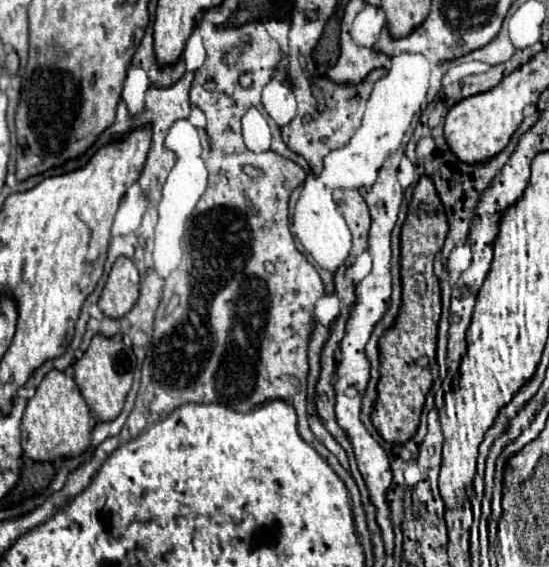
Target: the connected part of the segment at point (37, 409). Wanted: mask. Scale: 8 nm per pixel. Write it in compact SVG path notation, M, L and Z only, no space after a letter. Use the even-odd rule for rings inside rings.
M50 370L42 384L36 388L36 394L34 398L28 400L26 404L26 410L24 410L24 416L22 416L22 448L26 452L28 458L36 460L36 462L44 462L44 460L54 460L58 456L78 456L80 452L84 452L88 446L90 446L90 430L92 430L92 424L90 424L90 408L86 404L86 400L82 398L74 378L62 370Z

